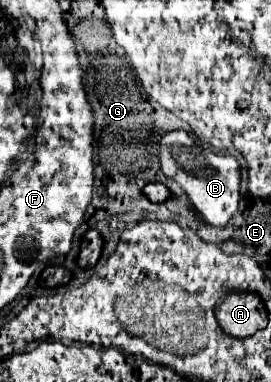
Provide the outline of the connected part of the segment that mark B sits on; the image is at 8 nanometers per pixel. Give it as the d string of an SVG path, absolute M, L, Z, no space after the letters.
M172 130L158 138L158 158L164 176L178 182L186 192L188 200L202 214L202 218L212 226L226 226L232 214L238 210L240 200L240 164L232 156L218 156L200 146L198 140L188 136L184 130Z

